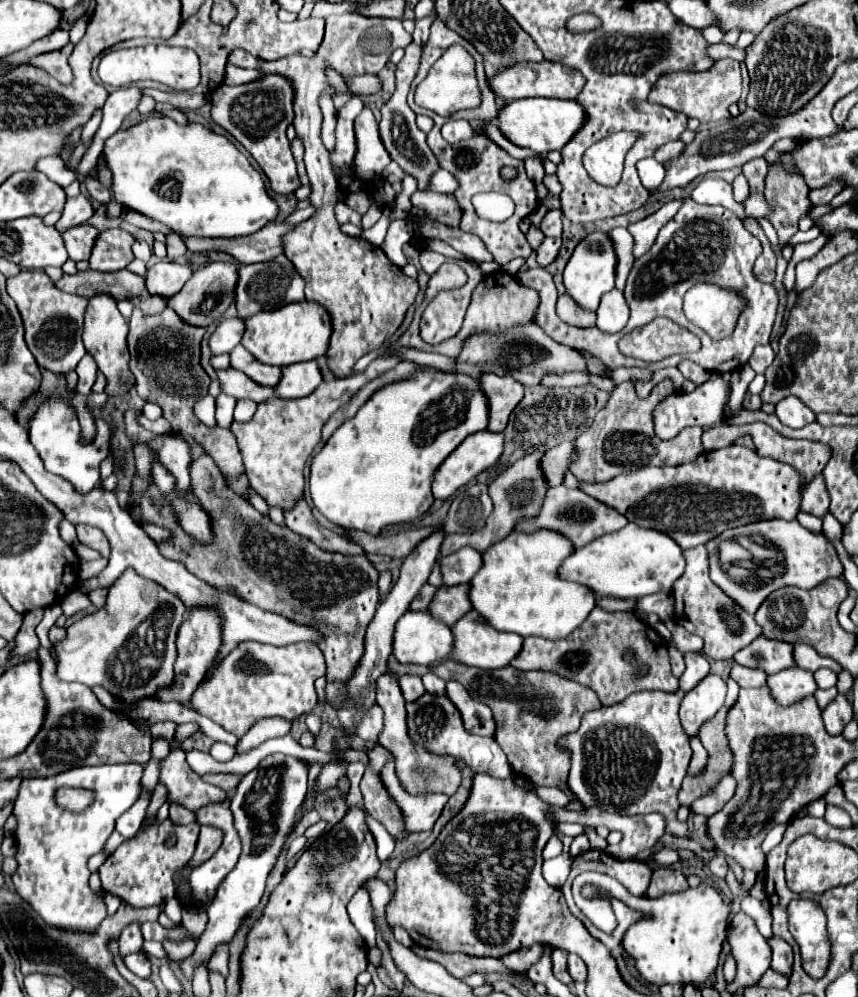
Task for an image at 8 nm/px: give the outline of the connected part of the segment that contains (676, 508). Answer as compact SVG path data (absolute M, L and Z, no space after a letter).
M743 445L703 451L695 461L675 467L645 467L609 483L579 483L579 489L615 507L639 527L669 535L681 549L697 547L731 527L763 519L795 519L801 503L801 477L785 463L759 457Z

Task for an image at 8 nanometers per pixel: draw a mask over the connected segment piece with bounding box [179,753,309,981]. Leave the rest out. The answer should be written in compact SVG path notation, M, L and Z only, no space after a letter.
M273 753L265 757L253 771L243 775L235 795L231 797L231 811L235 817L235 829L243 843L243 853L235 869L219 885L217 895L213 903L209 905L209 923L197 941L195 953L179 961L183 979L193 981L195 967L209 961L215 955L215 949L219 945L229 943L235 931L239 929L241 919L245 919L245 915L251 913L253 907L259 905L265 891L265 879L275 867L275 861L279 853L283 851L285 839L289 831L293 831L293 819L297 819L301 805L305 801L305 795L309 791L308 772L309 767L306 761L281 753Z

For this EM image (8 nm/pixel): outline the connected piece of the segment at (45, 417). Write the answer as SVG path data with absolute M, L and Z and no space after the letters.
M53 397L51 401L45 401L29 421L29 437L45 469L69 481L73 489L83 495L99 485L99 465L109 453L109 427L103 419L99 419L95 425L97 425L97 439L91 445L81 445L79 421L61 397Z

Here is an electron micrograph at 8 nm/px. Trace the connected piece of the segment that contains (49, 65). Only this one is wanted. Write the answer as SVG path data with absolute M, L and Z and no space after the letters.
M69 43L69 45L65 45L63 49L59 49L59 51L51 51L51 53L43 53L43 55L39 55L39 57L35 57L31 63L33 65L37 65L37 67L41 67L41 69L45 69L51 77L55 77L59 83L63 83L63 85L69 85L71 81L73 81L73 71L71 71L71 67L69 67L69 63L67 63L67 57L71 55L71 51L73 51L73 43Z

